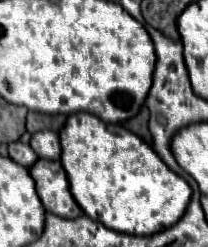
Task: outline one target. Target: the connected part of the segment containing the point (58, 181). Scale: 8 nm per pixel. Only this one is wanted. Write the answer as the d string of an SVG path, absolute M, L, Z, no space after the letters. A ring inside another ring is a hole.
M38 159L38 163L30 169L30 175L36 181L36 191L46 207L46 211L66 217L66 219L76 219L82 215L80 205L74 201L68 185L66 171L62 169L60 161L46 161Z

